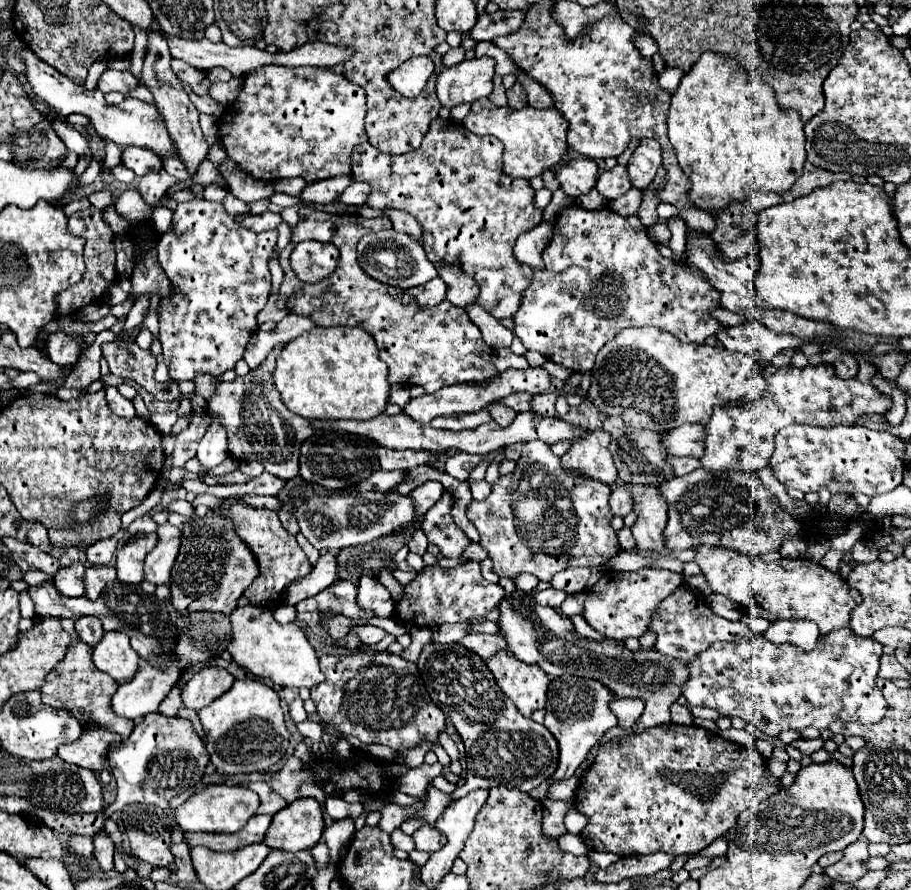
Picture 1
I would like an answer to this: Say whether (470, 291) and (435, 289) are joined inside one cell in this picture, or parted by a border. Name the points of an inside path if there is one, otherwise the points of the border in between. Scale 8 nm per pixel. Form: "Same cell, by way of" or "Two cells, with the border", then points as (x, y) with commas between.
Two cells, with the border (437, 276), (439, 276), (448, 285), (445, 300)

